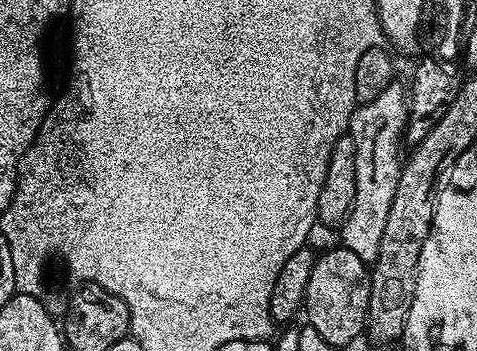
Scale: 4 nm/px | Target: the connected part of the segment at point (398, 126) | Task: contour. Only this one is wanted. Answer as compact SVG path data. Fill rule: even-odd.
M390 82L376 100L361 103L350 118L348 137L356 144L356 196L348 216L342 221L340 242L367 264L372 264L380 252L380 236L384 236L388 208L392 208L392 196L396 196L396 184L402 171L398 145L403 145L406 133L408 94L400 82Z

